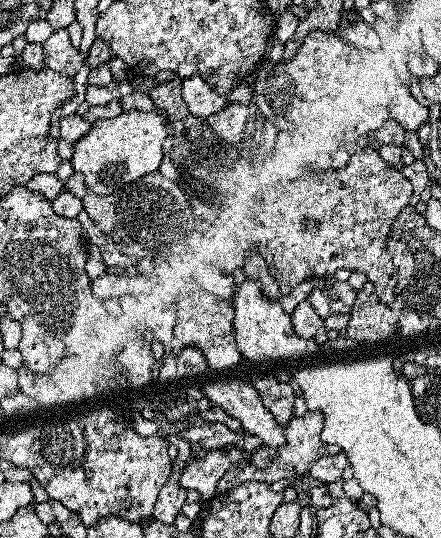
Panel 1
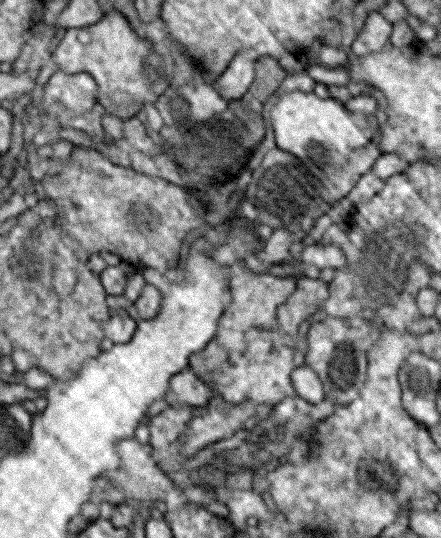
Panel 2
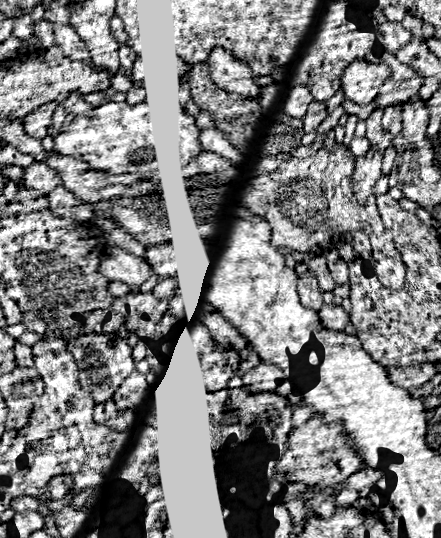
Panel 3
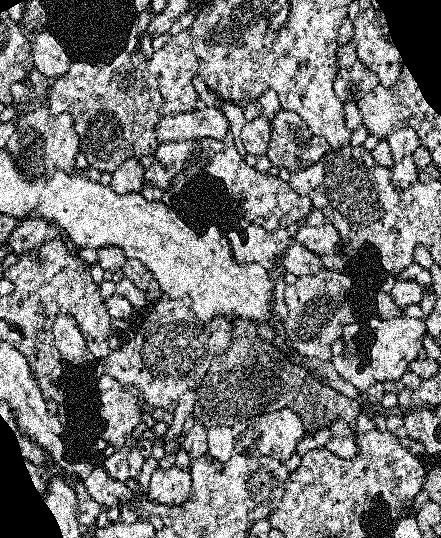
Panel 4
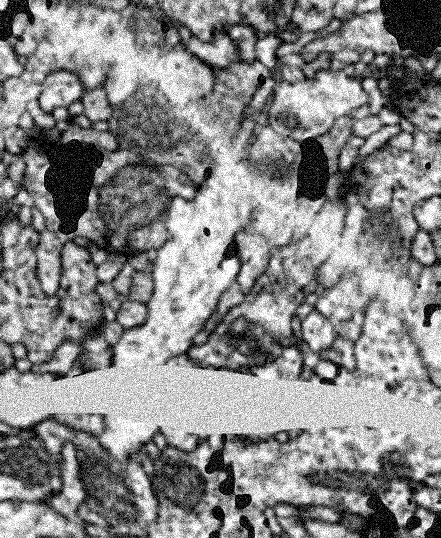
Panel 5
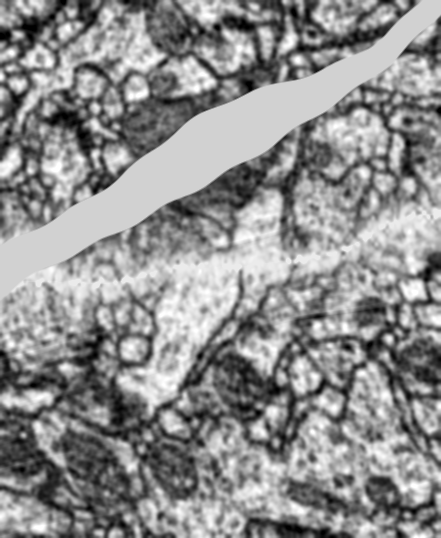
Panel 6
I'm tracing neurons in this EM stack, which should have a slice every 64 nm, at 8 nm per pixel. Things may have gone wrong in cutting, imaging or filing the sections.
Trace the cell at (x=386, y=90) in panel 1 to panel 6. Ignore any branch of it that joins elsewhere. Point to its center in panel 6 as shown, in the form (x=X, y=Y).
(x=88, y=85)

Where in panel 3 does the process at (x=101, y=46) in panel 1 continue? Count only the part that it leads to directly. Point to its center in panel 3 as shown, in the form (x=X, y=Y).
(x=118, y=29)

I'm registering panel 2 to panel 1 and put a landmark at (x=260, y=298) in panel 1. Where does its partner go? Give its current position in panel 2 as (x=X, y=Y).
(x=194, y=284)

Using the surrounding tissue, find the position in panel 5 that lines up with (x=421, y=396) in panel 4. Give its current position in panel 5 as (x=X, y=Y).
(x=328, y=42)

